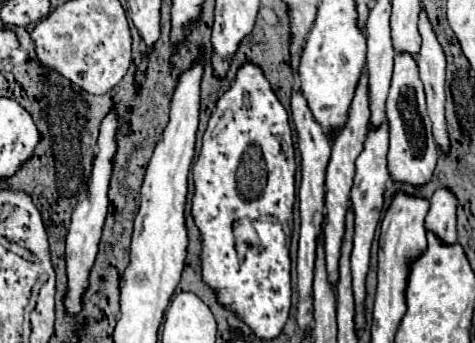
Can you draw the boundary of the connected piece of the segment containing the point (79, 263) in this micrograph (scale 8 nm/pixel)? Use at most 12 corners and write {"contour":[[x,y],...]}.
{"contour":[[117,117],[99,133],[89,193],[67,233],[65,311],[83,311],[115,155]]}

